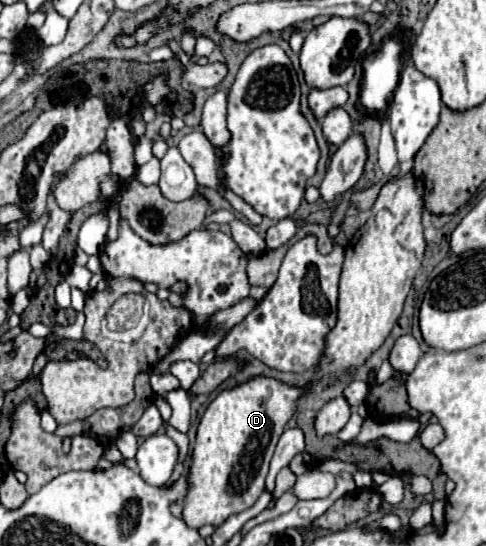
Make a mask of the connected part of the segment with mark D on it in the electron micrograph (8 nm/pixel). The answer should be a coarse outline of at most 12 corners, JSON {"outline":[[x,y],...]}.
{"outline":[[253,376],[197,426],[187,526],[257,502],[311,384]]}

